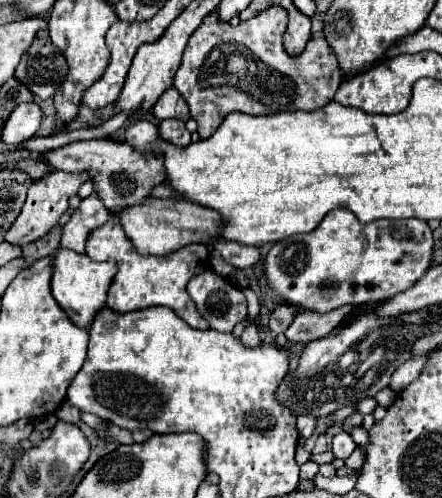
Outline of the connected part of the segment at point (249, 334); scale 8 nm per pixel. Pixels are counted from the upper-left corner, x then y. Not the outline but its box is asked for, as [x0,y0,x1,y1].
[240,321,262,347]

